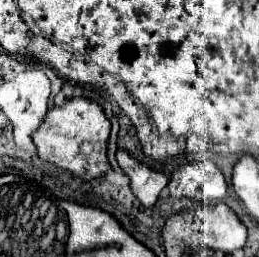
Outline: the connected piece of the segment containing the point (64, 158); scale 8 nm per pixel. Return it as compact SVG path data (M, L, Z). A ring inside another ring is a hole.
M78 97L78 99L68 99L62 107L52 107L42 127L32 137L34 145L38 147L38 157L42 161L48 161L64 171L70 171L82 181L92 181L96 177L102 177L110 169L110 163L106 159L108 135L110 135L110 121L102 113L102 109L96 103ZM82 141L92 143L92 153L88 157L82 157L78 153Z

